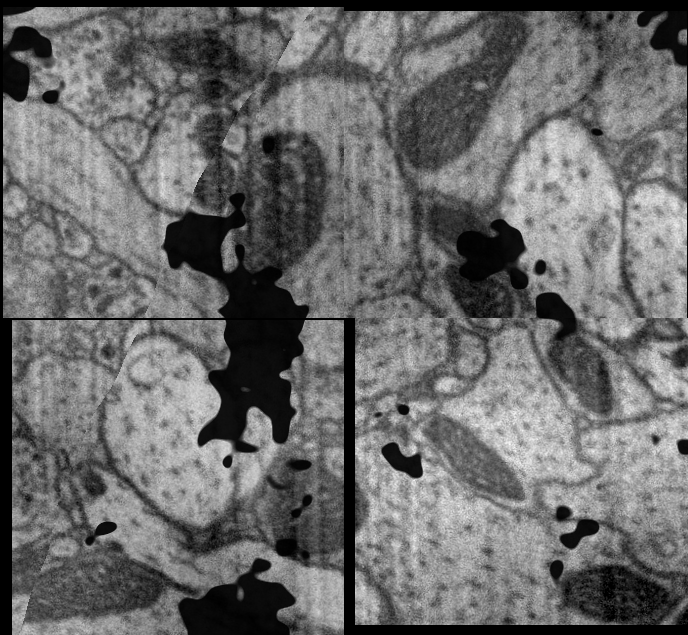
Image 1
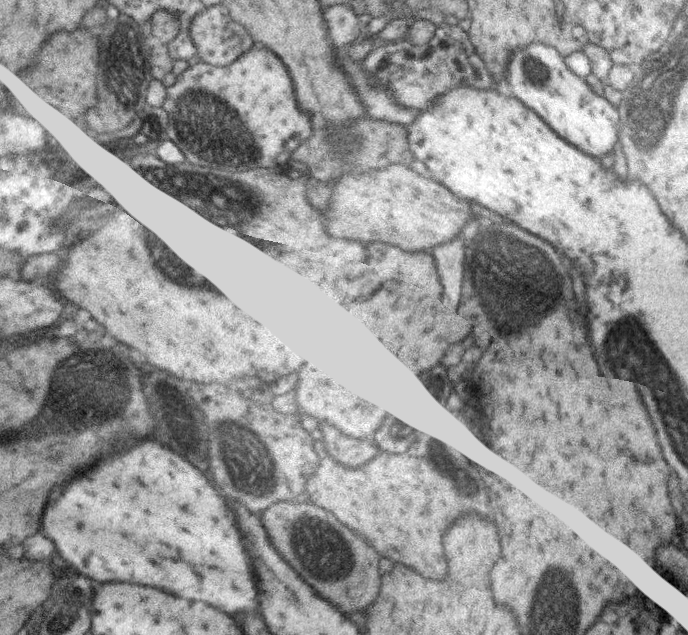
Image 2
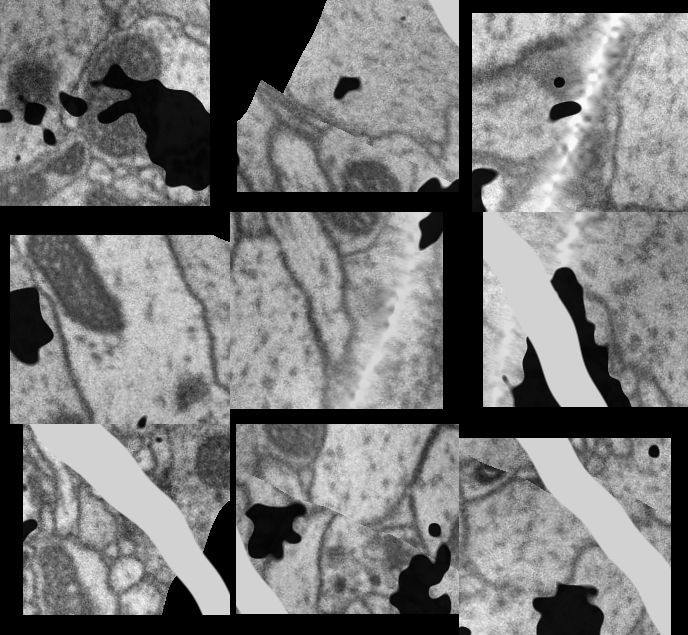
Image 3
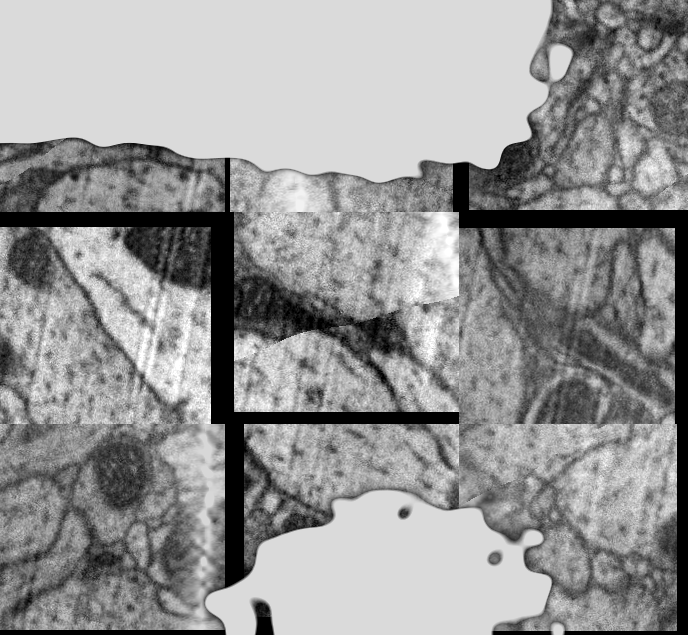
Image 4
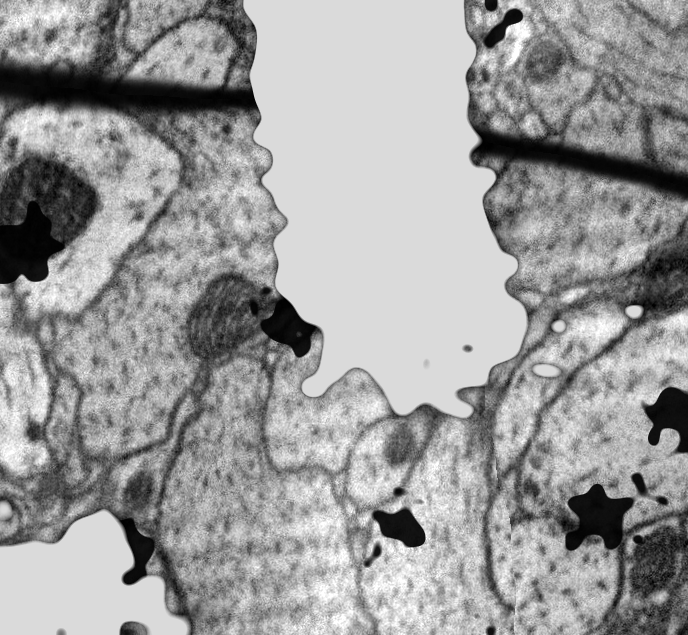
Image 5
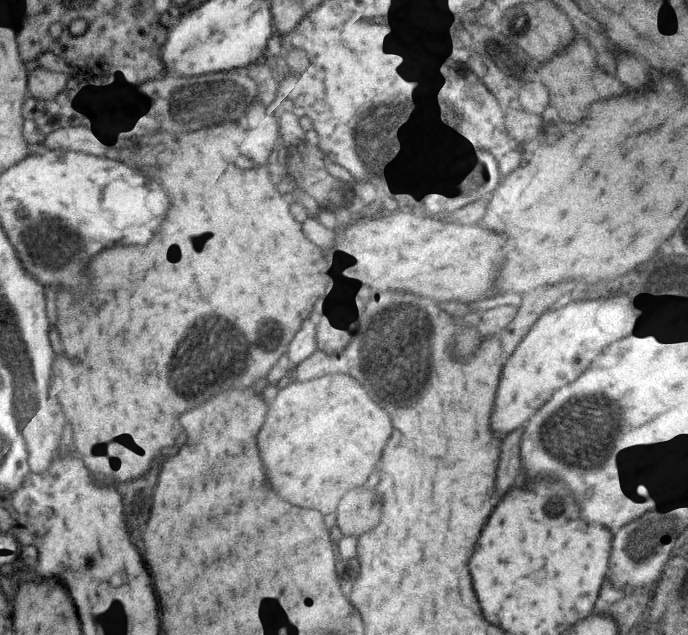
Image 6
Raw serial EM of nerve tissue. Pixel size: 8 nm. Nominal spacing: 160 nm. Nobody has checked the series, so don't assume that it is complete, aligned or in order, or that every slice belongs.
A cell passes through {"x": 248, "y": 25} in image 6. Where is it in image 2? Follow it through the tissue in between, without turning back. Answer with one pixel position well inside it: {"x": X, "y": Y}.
{"x": 540, "y": 78}

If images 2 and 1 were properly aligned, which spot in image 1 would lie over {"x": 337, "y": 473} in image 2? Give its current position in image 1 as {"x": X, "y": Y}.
{"x": 478, "y": 345}

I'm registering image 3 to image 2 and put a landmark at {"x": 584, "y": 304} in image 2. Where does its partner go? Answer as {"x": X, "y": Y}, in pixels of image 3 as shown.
{"x": 86, "y": 367}

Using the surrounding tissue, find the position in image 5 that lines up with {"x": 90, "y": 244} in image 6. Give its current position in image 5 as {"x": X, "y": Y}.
{"x": 76, "y": 215}

